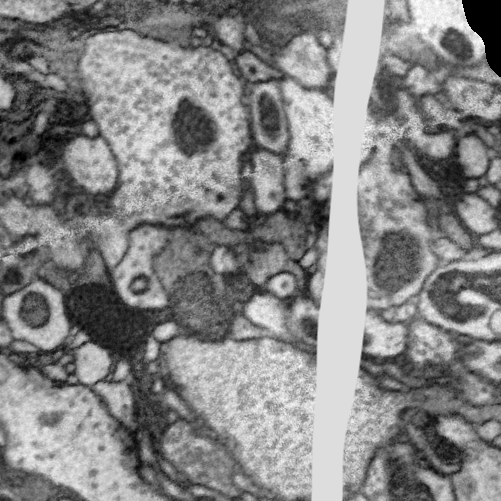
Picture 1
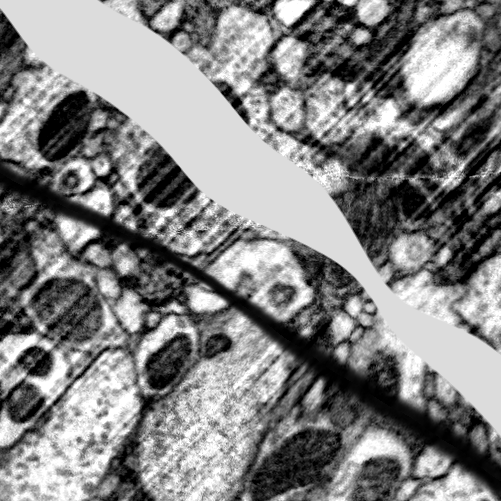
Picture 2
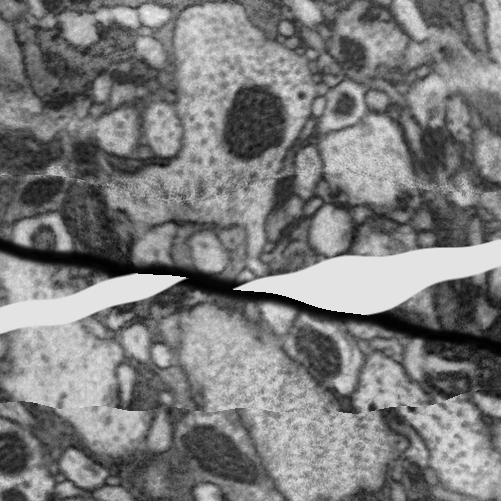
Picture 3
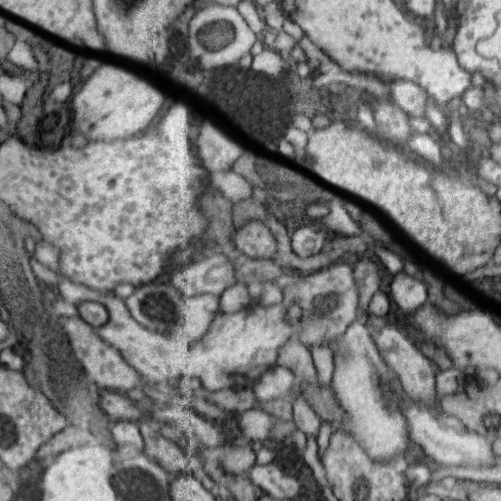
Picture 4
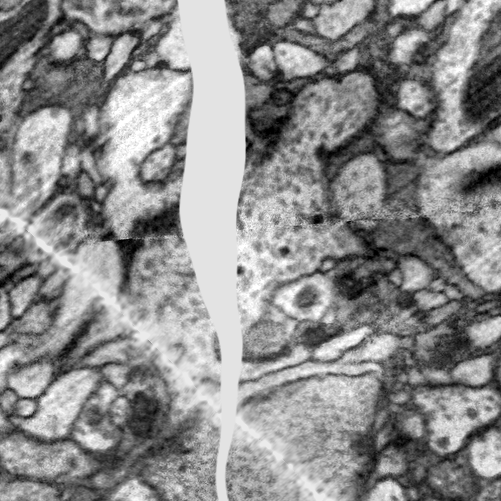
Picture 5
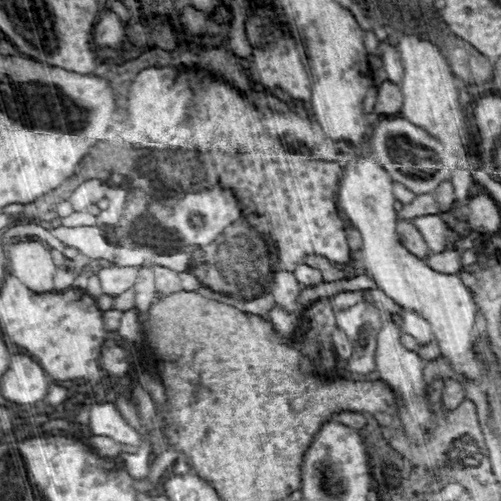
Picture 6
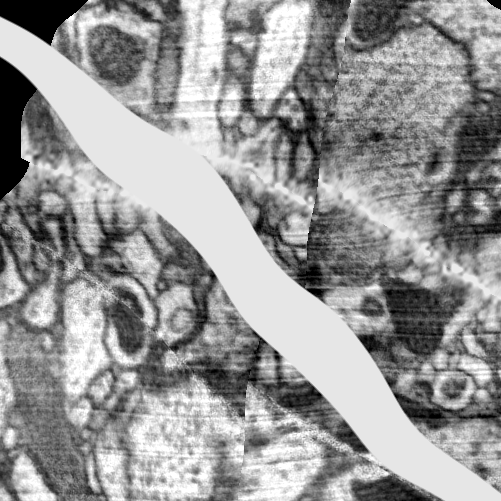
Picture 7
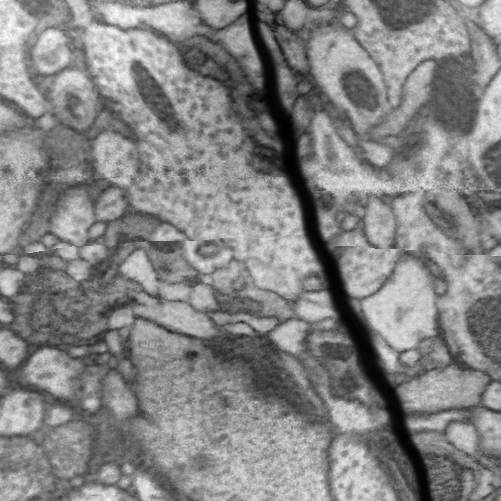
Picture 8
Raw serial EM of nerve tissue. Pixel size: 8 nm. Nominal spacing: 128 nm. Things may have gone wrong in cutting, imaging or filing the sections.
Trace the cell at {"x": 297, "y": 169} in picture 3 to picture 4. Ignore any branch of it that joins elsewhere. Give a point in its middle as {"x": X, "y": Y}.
{"x": 194, "y": 278}

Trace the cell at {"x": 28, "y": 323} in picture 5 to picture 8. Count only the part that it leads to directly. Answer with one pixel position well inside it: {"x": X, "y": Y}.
{"x": 363, "y": 269}

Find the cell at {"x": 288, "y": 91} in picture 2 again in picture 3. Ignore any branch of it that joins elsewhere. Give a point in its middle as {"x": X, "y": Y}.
{"x": 162, "y": 128}

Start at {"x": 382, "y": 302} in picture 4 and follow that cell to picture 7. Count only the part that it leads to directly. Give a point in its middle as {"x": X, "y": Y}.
{"x": 248, "y": 123}

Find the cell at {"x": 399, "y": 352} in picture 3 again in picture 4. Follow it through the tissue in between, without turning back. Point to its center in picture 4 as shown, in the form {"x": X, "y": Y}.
{"x": 367, "y": 276}

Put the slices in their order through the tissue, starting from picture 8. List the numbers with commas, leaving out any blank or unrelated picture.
8, 5, 6, 7, 4, 1, 3, 2

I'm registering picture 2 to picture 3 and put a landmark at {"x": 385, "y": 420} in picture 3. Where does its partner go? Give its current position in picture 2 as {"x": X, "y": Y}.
{"x": 142, "y": 431}

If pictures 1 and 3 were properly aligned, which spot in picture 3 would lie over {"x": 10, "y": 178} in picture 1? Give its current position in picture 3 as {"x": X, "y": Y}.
{"x": 68, "y": 115}

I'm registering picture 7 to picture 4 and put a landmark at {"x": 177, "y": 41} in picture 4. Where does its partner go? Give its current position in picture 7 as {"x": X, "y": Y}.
{"x": 428, "y": 415}

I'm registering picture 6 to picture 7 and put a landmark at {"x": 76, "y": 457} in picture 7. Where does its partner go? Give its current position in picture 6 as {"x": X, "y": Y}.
{"x": 375, "y": 16}

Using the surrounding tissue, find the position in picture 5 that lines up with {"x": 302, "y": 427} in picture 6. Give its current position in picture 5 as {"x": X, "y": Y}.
{"x": 166, "y": 494}

